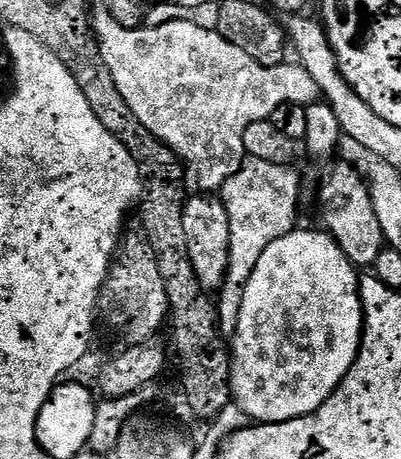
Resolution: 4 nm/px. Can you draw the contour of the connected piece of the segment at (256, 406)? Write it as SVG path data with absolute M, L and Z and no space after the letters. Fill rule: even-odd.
M293 229L289 235L278 237L278 241L265 249L262 257L252 267L252 275L247 279L244 300L240 303L240 312L236 315L236 336L231 336L230 350L232 352L232 399L248 415L249 420L261 423L285 423L303 415L309 415L324 404L332 394L339 389L340 383L354 365L356 355L360 351L360 338L364 335L364 306L360 304L360 275L357 268L342 253L331 235L320 231L300 231Z

